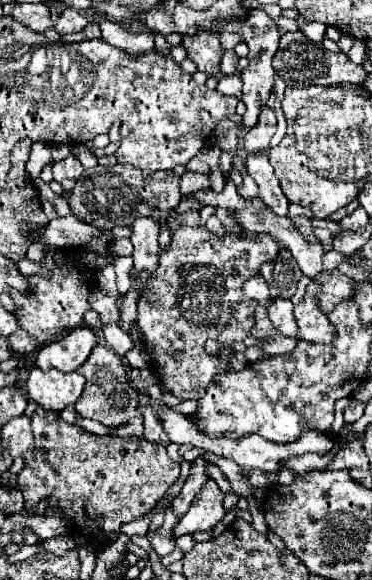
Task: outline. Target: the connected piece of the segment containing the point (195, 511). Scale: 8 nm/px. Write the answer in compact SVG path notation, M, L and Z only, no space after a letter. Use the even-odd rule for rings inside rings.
M207 481L173 533L175 537L181 537L195 531L211 531L223 519L223 515L223 493L215 481Z

